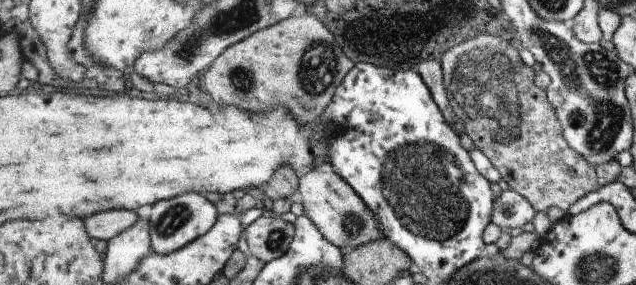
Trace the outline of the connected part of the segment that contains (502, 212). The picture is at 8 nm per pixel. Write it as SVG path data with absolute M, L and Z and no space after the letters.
M511 188L501 191L495 198L495 205L492 222L502 229L522 228L532 223L538 213L526 197Z

